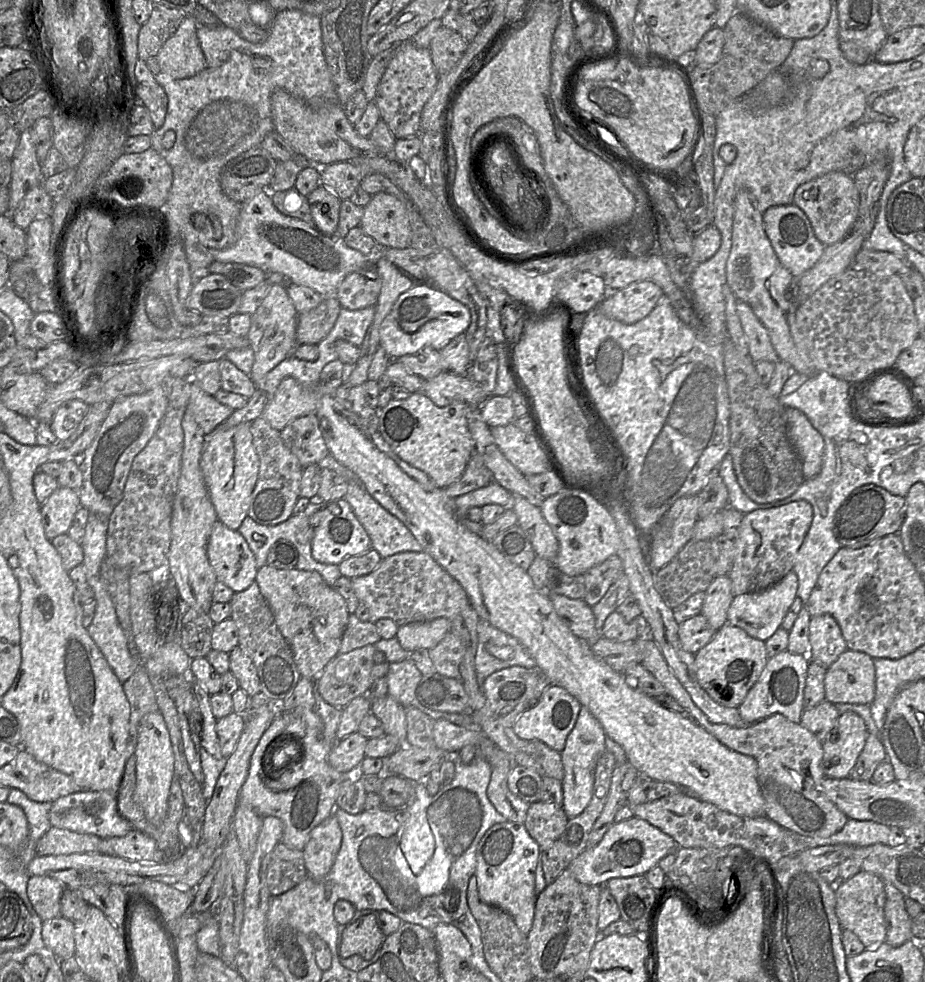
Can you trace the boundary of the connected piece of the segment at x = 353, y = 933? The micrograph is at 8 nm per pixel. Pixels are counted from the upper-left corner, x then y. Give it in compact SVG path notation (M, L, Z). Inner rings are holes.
M362 915L356 921L344 925L338 955L340 958L359 955L366 960L372 959L385 938L376 915Z

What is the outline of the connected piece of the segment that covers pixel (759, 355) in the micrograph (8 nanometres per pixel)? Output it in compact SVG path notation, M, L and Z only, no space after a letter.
M738 300L736 309L747 337L749 354L752 360L755 363L759 361L776 363L779 361L780 358L771 343L768 331L751 307L746 302Z

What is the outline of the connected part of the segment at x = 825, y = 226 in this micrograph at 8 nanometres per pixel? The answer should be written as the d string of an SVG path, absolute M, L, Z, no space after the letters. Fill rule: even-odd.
M830 172L800 185L793 200L808 217L816 238L825 246L838 242L851 230L858 216L859 202L853 177L842 172Z

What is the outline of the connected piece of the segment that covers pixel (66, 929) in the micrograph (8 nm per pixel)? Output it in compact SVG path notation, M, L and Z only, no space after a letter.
M60 915L43 922L42 939L46 947L59 960L74 956L74 922Z

